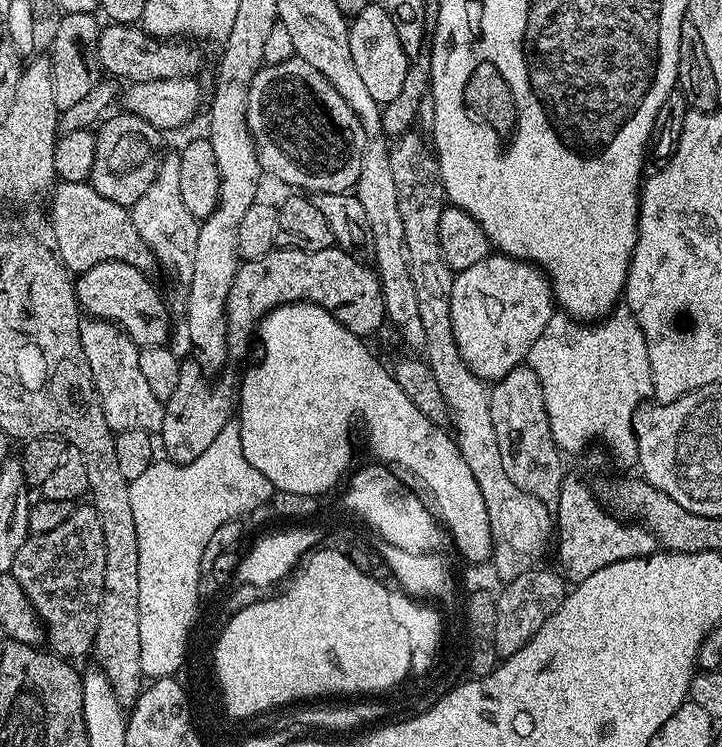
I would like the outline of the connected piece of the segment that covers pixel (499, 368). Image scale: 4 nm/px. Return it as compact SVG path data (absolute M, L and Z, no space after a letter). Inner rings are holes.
M490 254L482 258L482 262L474 262L474 266L453 279L452 291L452 329L456 345L469 370L485 382L500 380L510 374L510 370L521 367L527 361L530 346L538 342L554 311L552 281L544 269L503 254Z

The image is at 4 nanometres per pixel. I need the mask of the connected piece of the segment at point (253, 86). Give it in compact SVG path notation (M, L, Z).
M298 55L281 64L261 67L248 84L248 129L256 144L260 167L276 180L289 184L292 190L317 192L348 192L355 189L362 167L364 144L367 142L358 114L347 105L346 98Z

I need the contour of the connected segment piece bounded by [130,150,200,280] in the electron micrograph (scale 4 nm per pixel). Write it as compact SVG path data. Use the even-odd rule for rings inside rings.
M177 151L167 152L161 157L159 170L154 182L150 184L142 198L132 205L130 214L139 237L146 242L153 259L176 274L181 280L187 280L193 274L195 247L198 244L199 223L183 205L179 193L179 163Z

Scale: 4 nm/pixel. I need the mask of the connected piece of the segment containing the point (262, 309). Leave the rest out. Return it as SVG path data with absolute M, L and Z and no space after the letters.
M339 246L326 250L298 250L297 248L275 247L271 252L262 254L253 260L244 260L234 274L234 282L230 286L230 294L226 298L224 315L227 325L227 342L229 345L244 344L248 335L253 335L262 317L278 307L279 304L320 304L330 312L335 320L342 322L355 336L368 338L371 332L380 328L380 323L386 320L383 302L383 290L380 288L380 279L371 267L369 269L360 260L352 257L351 251Z

